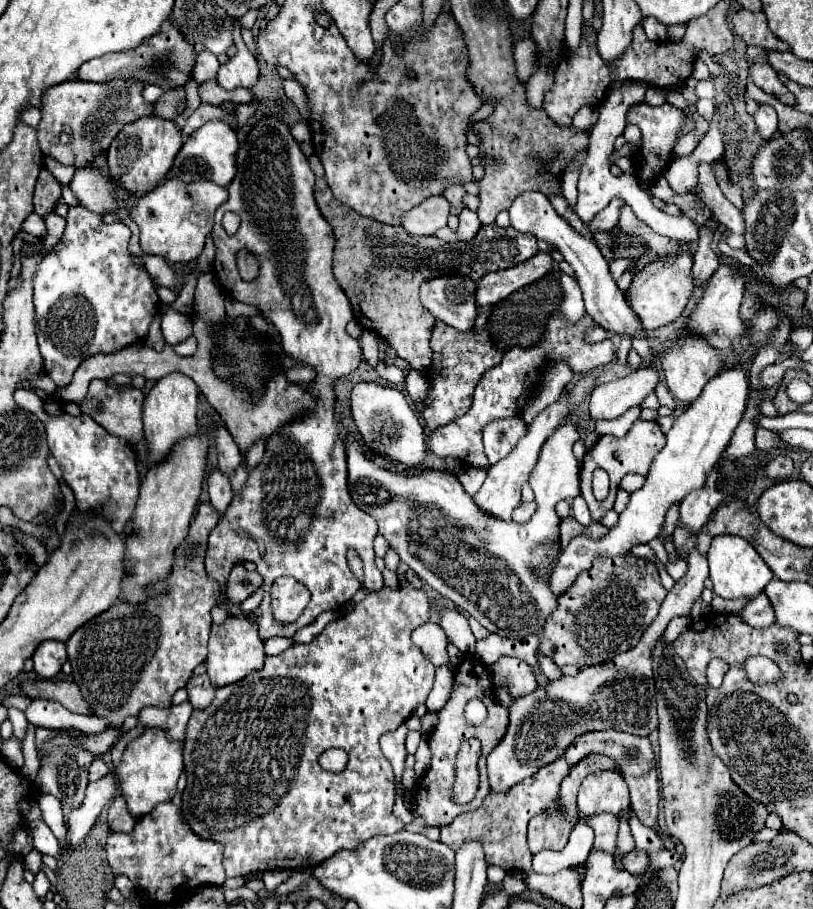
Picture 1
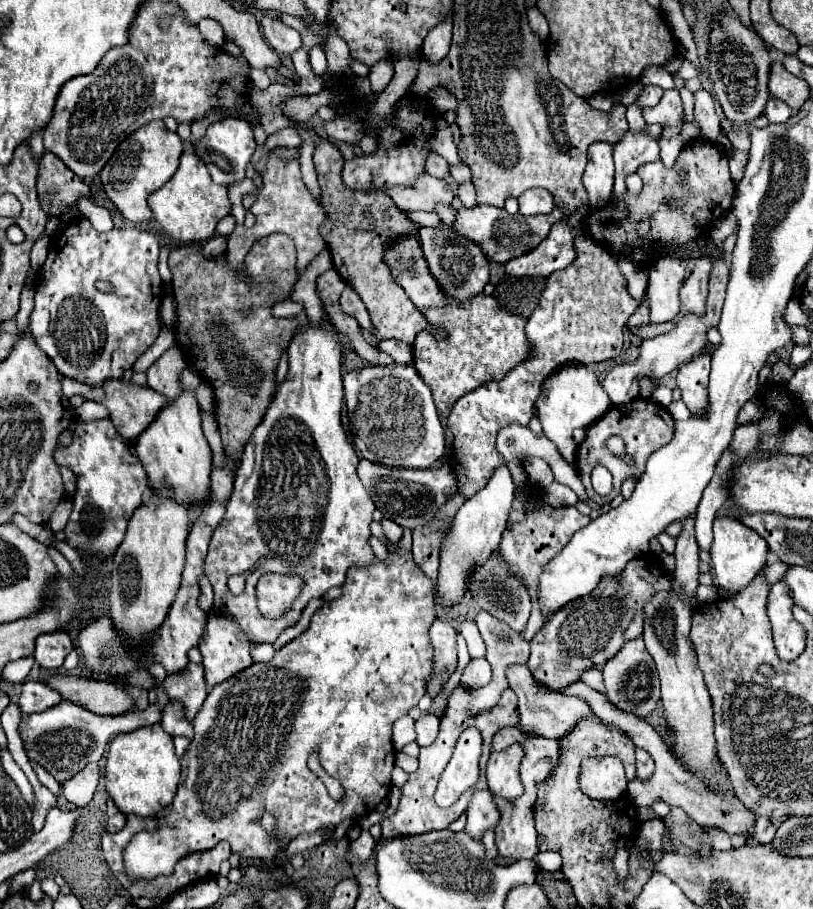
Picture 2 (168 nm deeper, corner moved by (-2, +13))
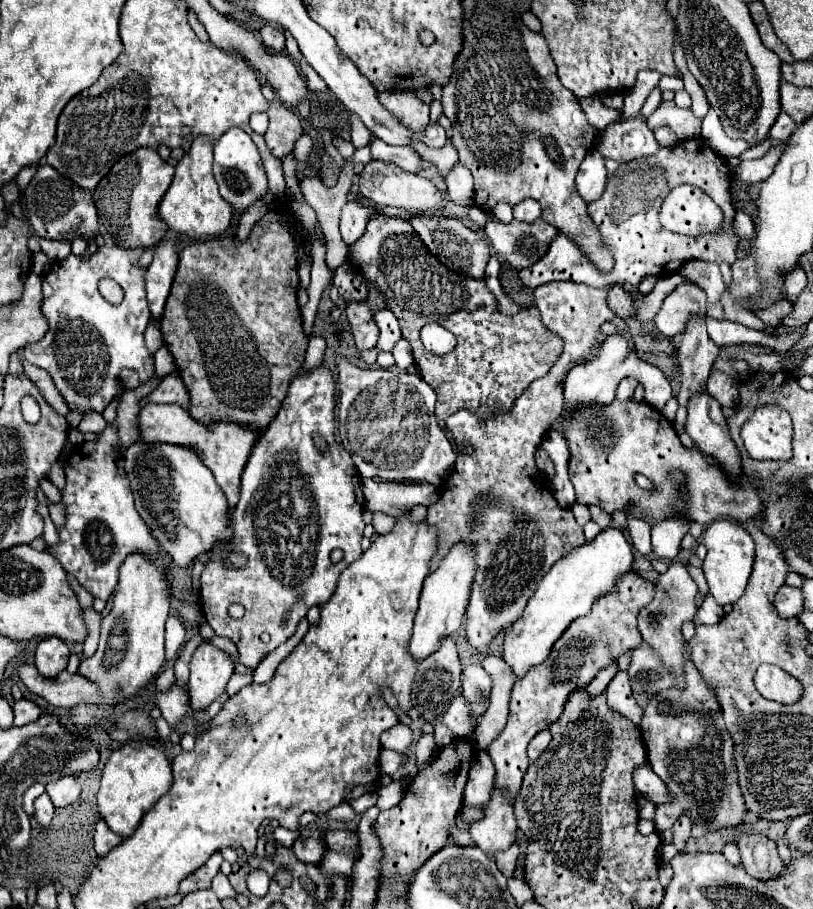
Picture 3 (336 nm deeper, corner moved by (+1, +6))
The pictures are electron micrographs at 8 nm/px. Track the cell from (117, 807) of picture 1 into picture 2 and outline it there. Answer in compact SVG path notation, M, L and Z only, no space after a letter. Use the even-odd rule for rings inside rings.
M108 799L108 825L106 825L106 831L108 831L108 833L118 833L124 825L126 825L126 815L122 815L122 813L116 809L114 801Z

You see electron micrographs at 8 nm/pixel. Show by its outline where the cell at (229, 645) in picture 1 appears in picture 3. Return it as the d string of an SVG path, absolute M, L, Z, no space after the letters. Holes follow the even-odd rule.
M205 640L191 658L189 694L193 700L193 710L203 710L213 700L223 696L233 674L235 666L231 656Z

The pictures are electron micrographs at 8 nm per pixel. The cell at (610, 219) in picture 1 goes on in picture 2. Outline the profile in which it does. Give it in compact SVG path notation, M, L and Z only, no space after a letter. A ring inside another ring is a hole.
M628 129L624 141L614 144L613 160L615 165L615 181L612 199L620 200L626 191L626 175L634 173L642 163L660 159L658 139L650 137L646 132L633 132Z

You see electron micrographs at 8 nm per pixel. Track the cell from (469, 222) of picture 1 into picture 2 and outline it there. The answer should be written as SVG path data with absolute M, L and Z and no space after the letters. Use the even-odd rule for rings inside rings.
M466 181L466 183L458 185L458 197L464 203L464 207L474 207L476 205L476 193L474 193L472 181Z

